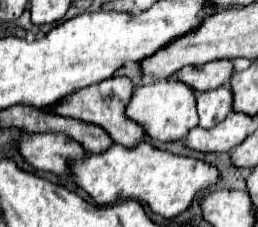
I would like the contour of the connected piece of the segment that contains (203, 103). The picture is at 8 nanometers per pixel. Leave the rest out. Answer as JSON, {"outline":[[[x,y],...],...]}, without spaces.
{"outline":[[[226,85],[204,91],[196,95],[196,109],[200,117],[200,125],[204,129],[212,129],[232,111],[232,93]]]}

